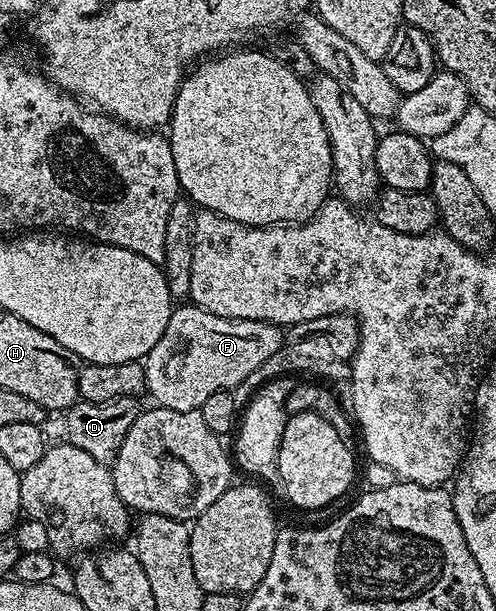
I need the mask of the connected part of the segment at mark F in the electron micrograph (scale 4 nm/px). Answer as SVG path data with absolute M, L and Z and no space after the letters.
M188 302L183 306L173 307L170 322L166 322L166 330L162 330L162 338L154 342L142 363L144 366L144 386L147 395L152 395L157 405L170 410L185 412L199 410L202 402L210 398L210 394L227 392L238 387L244 378L249 377L254 370L270 358L268 352L274 354L272 348L278 350L285 343L286 336L275 324L267 324L264 320L231 320L218 314L210 314L206 310Z

